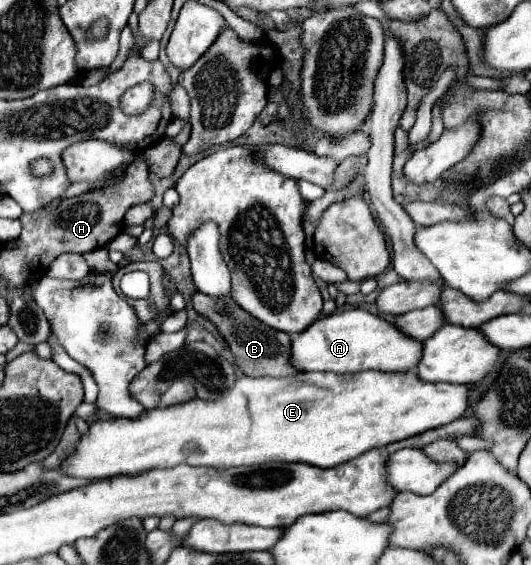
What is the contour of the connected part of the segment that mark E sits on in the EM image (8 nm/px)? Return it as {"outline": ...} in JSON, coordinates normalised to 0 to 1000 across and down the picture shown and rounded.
{"outline":[[[689,657],[689,660],[674,660],[674,667],[629,667],[629,660],[557,660],[557,664],[542,664],[535,671],[516,671],[516,667],[452,667],[433,688],[426,688],[418,699],[411,699],[407,706],[358,706],[335,717],[320,717],[320,720],[294,720],[282,727],[271,727],[267,735],[241,742],[241,738],[218,738],[218,742],[185,742],[166,749],[166,763],[151,766],[151,777],[143,781],[139,798],[117,812],[113,819],[113,834],[128,844],[151,844],[151,848],[207,848],[218,841],[256,841],[267,834],[282,834],[282,830],[320,830],[331,823],[358,823],[358,827],[403,827],[411,834],[418,830],[433,830],[433,827],[452,827],[452,823],[493,823],[493,819],[580,819],[591,827],[633,827],[648,816],[659,816],[697,795],[719,795],[742,781],[757,781],[768,773],[780,773],[795,763],[840,752],[855,742],[863,742],[874,727],[878,727],[878,681],[851,681],[851,678],[802,678],[795,671],[787,671],[783,660],[704,660],[704,657]]]}

